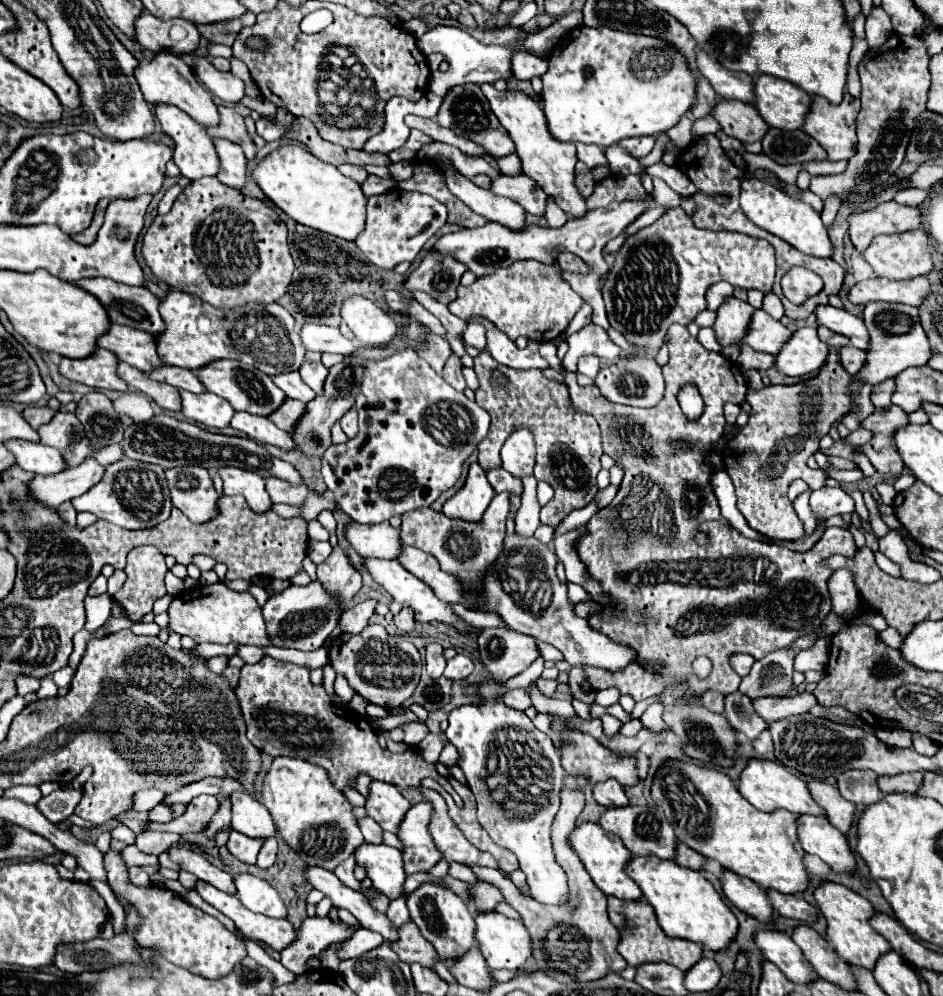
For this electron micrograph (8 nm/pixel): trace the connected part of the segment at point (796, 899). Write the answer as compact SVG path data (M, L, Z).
M768 890L768 898L770 898L774 910L784 918L802 920L808 924L818 920L818 910L800 896L786 896L786 894L776 894L776 890Z

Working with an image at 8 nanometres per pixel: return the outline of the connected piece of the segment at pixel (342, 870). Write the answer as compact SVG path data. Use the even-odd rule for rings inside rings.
M350 856L350 858L346 858L342 864L336 866L334 874L336 874L336 876L340 878L340 882L346 884L348 888L354 888L354 890L361 892L366 897L373 898L375 894L371 890L364 890L360 882L354 878L354 868L356 868L356 858Z

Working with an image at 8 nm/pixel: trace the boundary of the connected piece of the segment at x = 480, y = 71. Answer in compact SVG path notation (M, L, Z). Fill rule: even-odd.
M436 26L432 30L428 30L424 36L420 36L420 40L416 40L418 50L428 56L432 52L442 52L450 64L448 72L432 72L430 76L430 90L436 90L436 94L440 94L440 90L448 90L448 86L456 86L456 84L468 84L468 82L476 82L478 86L488 82L496 82L498 78L508 80L512 78L512 56L516 52L522 50L522 44L526 40L526 32L522 30L516 36L516 42L512 44L502 44L502 46L484 46L480 42L476 42L468 32L464 32L462 28L454 28L454 26Z

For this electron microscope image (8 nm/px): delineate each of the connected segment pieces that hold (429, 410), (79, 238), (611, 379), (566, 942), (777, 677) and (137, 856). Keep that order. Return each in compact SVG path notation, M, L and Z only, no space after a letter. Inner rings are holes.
M408 306L400 312L402 314L402 328L400 328L400 336L402 336L402 342L404 342L404 350L384 358L384 360L366 360L362 362L362 368L364 368L364 380L362 380L362 386L360 386L360 394L356 396L356 408L358 408L358 414L360 414L360 432L356 438L344 442L344 444L332 444L324 456L322 456L322 476L324 476L324 482L328 486L330 492L334 492L336 496L336 502L338 506L354 520L354 522L360 522L360 524L378 524L378 522L384 522L388 518L392 518L394 514L404 514L404 512L410 512L410 510L416 510L416 508L430 508L442 492L450 490L460 474L462 474L462 466L466 462L466 458L478 448L478 444L486 438L488 434L488 426L490 426L490 416L474 402L474 400L468 400L464 396L464 392L458 392L454 390L442 376L438 376L430 366L428 362L424 362L416 350L410 346L410 340L406 338L406 326L410 324L410 314L408 314Z
M102 198L102 200L98 202L92 224L90 224L84 232L80 232L80 234L72 234L72 236L70 236L70 238L74 238L74 242L80 242L80 244L90 244L92 240L96 240L96 234L98 234L98 230L100 230L100 226L102 226L102 218L104 218L104 210L106 210L108 202L110 202L108 198Z
M624 358L624 362L616 362L612 366L606 366L596 376L596 386L600 392L616 402L626 406L638 406L638 408L652 408L656 406L664 396L664 376L662 368L654 358Z
M562 788L560 792L560 810L554 818L552 824L552 848L554 848L554 856L556 862L562 866L562 870L566 870L568 876L568 884L572 890L572 906L564 906L564 910L560 910L560 906L546 906L546 904L538 904L534 898L526 898L520 896L520 892L516 890L516 886L512 884L512 880L508 878L508 874L500 874L500 870L490 870L484 866L470 866L472 872L486 880L492 882L494 886L500 886L500 890L504 890L504 896L508 898L508 904L520 912L522 922L526 926L526 930L530 932L530 938L536 946L534 950L534 962L538 966L544 968L546 974L552 976L574 976L576 980L598 980L600 976L608 974L608 972L620 972L626 966L626 960L618 954L618 942L620 942L620 932L616 930L616 926L610 922L608 912L606 912L606 896L602 890L596 888L596 884L592 882L590 874L584 870L582 860L578 858L578 854L574 852L574 848L570 846L568 838L576 826L576 818L584 808L584 792L582 790L572 790L572 788ZM556 930L556 938L552 938L552 932Z
M780 648L756 660L750 674L742 678L738 692L754 698L762 696L792 696L798 694L792 684L794 652L790 648Z
M128 845L121 851L127 867L159 864L158 857L142 853L135 845Z

